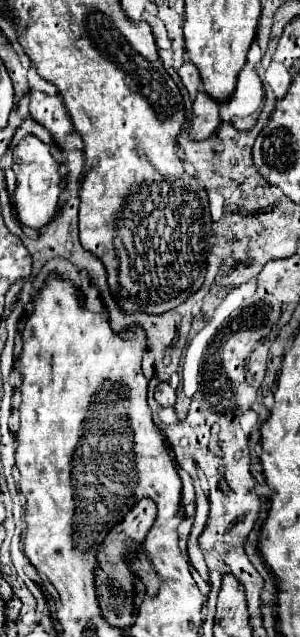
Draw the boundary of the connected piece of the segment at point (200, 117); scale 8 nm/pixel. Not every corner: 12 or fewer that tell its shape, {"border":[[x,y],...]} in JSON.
{"border":[[205,90],[193,102],[191,138],[203,140],[221,124],[219,104]]}

